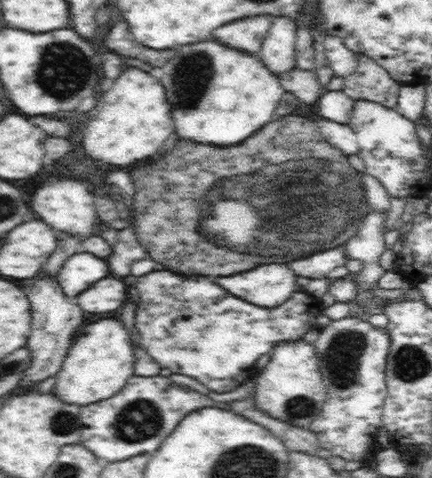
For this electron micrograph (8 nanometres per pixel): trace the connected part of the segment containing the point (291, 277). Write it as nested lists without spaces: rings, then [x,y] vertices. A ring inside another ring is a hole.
[[[270,262],[226,278],[216,278],[228,292],[246,298],[254,304],[274,306],[282,304],[296,290],[296,272],[286,264]]]

